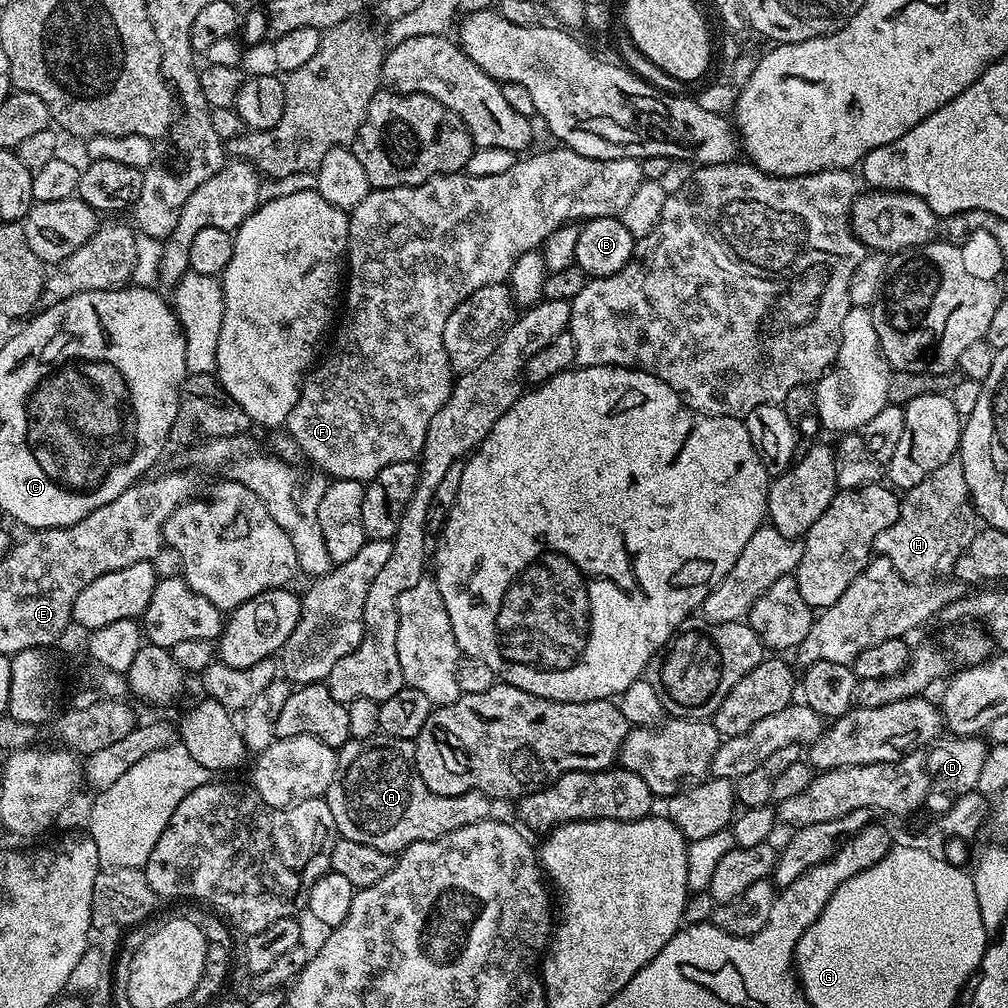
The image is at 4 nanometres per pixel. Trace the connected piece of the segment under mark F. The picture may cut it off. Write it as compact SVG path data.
M555 146L555 147L556 147L556 148L552 148L552 149L550 149L550 150L549 150L549 152L540 152L540 153L538 153L538 154L537 154L537 156L528 156L528 155L525 155L525 156L524 156L524 157L523 157L523 158L520 158L520 159L524 159L524 158L525 158L525 160L520 160L520 161L518 161L518 162L517 162L517 164L512 164L512 165L510 165L510 166L509 166L509 168L504 168L504 169L502 169L502 170L501 170L501 172L492 172L492 173L490 173L490 174L489 174L489 176L464 176L464 175L468 175L468 174L465 174L465 173L464 173L464 172L463 172L463 171L459 171L459 172L454 172L454 173L451 173L451 174L441 174L441 175L438 175L438 176L432 176L432 177L430 177L430 178L429 178L429 180L427 180L427 181L426 181L426 182L422 182L422 183L421 183L421 184L416 184L416 185L415 185L415 186L413 186L413 187L412 187L412 188L378 188L378 189L375 189L375 190L372 190L372 191L369 191L369 194L368 194L368 196L367 196L367 197L366 197L366 198L362 198L362 202L358 202L358 206L357 206L357 207L356 207L356 208L354 208L354 209L351 209L351 212L350 212L350 215L349 215L349 217L348 217L348 251L347 251L347 253L346 253L346 303L345 303L345 304L344 304L344 305L343 305L343 308L342 308L342 316L343 316L343 312L344 312L344 321L342 321L342 322L341 322L341 324L340 324L340 329L338 329L338 330L337 330L337 332L336 332L336 341L334 341L334 342L333 342L333 344L332 344L332 353L330 353L330 354L329 354L329 356L328 356L328 357L326 357L326 358L325 358L325 360L324 360L324 364L320 364L320 363L317 363L317 364L316 364L316 365L315 365L315 367L313 367L313 368L312 368L312 369L311 369L311 371L309 371L309 372L308 372L308 373L307 373L307 375L305 375L305 377L304 377L304 383L303 383L303 384L301 384L301 385L300 385L300 397L299 397L299 398L298 398L298 402L297 402L297 403L296 403L296 405L295 405L295 406L294 406L294 410L290 410L290 414L289 414L289 415L288 415L288 423L287 423L287 425L286 425L286 432L287 432L287 435L289 435L289 436L291 436L291 438L292 438L292 440L293 440L293 442L294 442L294 443L295 443L295 444L296 444L296 446L297 446L297 449L299 449L299 451L300 451L300 452L301 452L301 453L302 453L302 454L303 454L303 456L304 456L304 454L305 454L305 456L306 456L306 457L307 457L307 458L308 458L308 460L309 460L309 462L310 462L310 463L312 463L312 464L317 464L317 466L318 466L318 467L320 467L320 468L321 468L321 469L320 469L320 468L317 468L317 469L319 469L319 471L320 471L320 472L321 472L321 473L323 473L323 475L324 475L324 476L325 476L325 477L328 477L328 478L335 478L335 479L338 479L338 480L359 480L359 481L361 481L361 482L367 482L367 481L370 481L370 480L372 480L372 479L373 479L373 478L374 478L374 474L378 474L378 470L383 470L383 469L384 469L384 467L385 467L385 466L390 466L390 462L406 462L406 461L407 461L407 460L416 460L416 459L417 459L417 457L419 457L419 455L420 455L420 451L421 451L421 450L422 450L422 446L423 446L423 445L424 445L424 443L425 443L425 442L426 442L426 430L430 430L430 418L434 418L434 414L438 414L438 410L442 410L442 406L446 406L446 398L450 398L450 394L451 394L451 393L452 393L452 385L453 385L453 383L454 383L454 373L453 373L453 370L452 370L452 367L451 367L451 366L450 366L450 362L449 362L449 361L448 361L448 355L447 355L447 354L446 354L446 346L445 346L445 345L444 345L444 331L445 331L445 330L446 330L446 318L450 318L450 314L454 314L454 310L455 310L455 309L456 309L456 308L457 308L457 306L458 306L458 305L459 305L459 304L461 304L461 303L462 303L462 302L463 302L463 301L464 301L464 300L465 300L465 299L466 299L466 298L470 298L470 294L474 294L474 290L482 290L482 286L490 286L490 285L491 285L491 284L502 284L502 283L505 283L505 281L507 281L507 280L508 280L508 279L509 279L509 277L511 277L511 275L512 275L512 267L513 267L513 266L514 266L514 262L515 262L515 261L516 261L516 260L517 260L517 259L518 259L518 258L522 258L522 254L526 254L526 253L527 253L527 252L535 252L535 251L537 251L537 249L539 249L539 248L540 248L540 247L541 247L541 245L543 245L543 243L544 243L544 240L545 240L545 239L546 239L546 238L550 238L550 234L554 234L554 230L558 230L558 229L559 229L559 228L561 228L561 227L562 227L562 225L563 225L563 224L567 224L567 223L569 223L569 222L587 222L587 221L589 221L589 220L593 220L593 219L594 219L594 218L606 218L606 217L607 217L607 216L614 216L614 217L619 217L619 214L620 214L620 212L621 212L621 211L622 211L622 210L626 210L626 206L627 206L627 205L628 205L628 203L629 203L629 202L630 202L630 197L632 197L632 195L634 195L634 190L638 190L638 186L639 186L639 185L640 185L640 183L642 183L642 181L643 181L643 180L644 180L644 179L645 179L645 178L644 178L644 176L643 176L643 172L642 172L642 166L641 166L641 164L640 164L640 163L641 163L641 161L638 161L638 160L633 160L633 159L632 159L632 157L630 157L630 156L623 156L623 157L622 157L622 158L618 158L618 159L617 159L617 160L595 160L595 159L594 159L594 158L586 158L586 157L585 157L585 156L583 156L583 155L582 155L582 154L578 154L578 153L577 153L577 152L575 152L575 151L574 151L574 150L570 150L570 149L569 149L569 148L565 148L565 147L563 147L563 146Z

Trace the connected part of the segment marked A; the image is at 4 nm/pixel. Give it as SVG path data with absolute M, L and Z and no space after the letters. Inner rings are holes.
M377 734L365 740L349 738L338 750L334 782L330 782L326 799L330 814L334 814L336 831L350 842L362 842L383 852L399 854L412 844L436 840L462 826L474 826L493 815L493 801L485 792L463 792L443 796L426 786L416 769L416 746L411 740L399 740Z

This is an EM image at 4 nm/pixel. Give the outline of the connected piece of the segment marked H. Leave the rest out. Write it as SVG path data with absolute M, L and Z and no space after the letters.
M959 458L946 462L946 466L938 466L930 478L926 478L918 486L907 489L899 497L900 517L890 527L882 530L878 538L874 538L873 549L879 555L890 558L894 570L902 578L913 582L928 582L933 578L944 578L951 573L953 566L962 558L962 550L974 542L978 531L978 513L976 505L972 503L972 495L966 486L966 470Z

